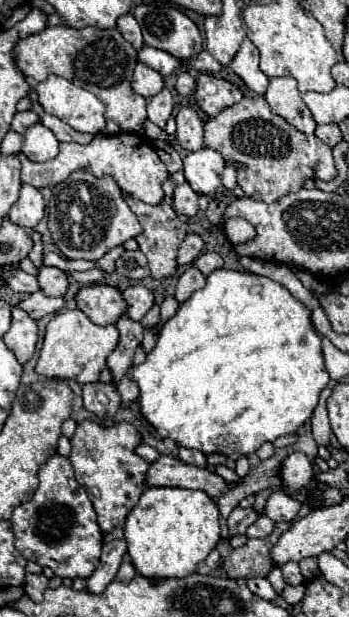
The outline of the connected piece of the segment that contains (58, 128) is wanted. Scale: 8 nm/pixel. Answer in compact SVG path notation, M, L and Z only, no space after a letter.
M30 88L28 98L32 100L32 108L30 108L30 110L38 114L38 122L44 124L46 128L50 128L50 130L54 132L54 136L56 136L60 142L78 142L78 144L88 144L88 142L92 140L90 134L80 134L80 132L72 130L68 124L64 124L60 118L52 116L52 114L46 114L46 112L42 110L42 106L38 104L38 96L36 96L34 88Z

